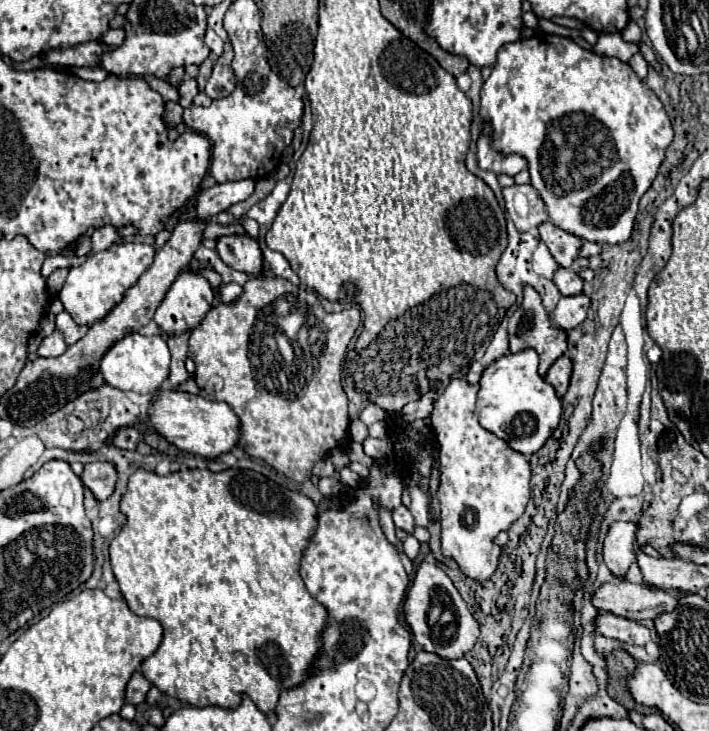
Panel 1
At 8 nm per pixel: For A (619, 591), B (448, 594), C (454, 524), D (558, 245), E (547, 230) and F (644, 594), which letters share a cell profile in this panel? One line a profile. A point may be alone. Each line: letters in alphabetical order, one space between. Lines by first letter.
A F
B
C
D E

